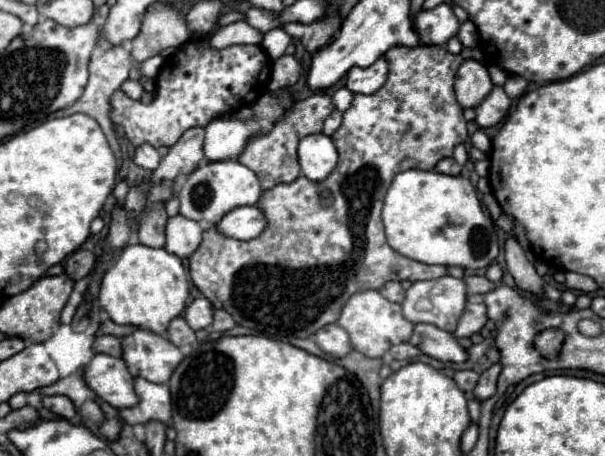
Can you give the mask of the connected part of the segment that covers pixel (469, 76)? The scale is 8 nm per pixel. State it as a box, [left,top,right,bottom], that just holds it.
[455,59,493,107]

